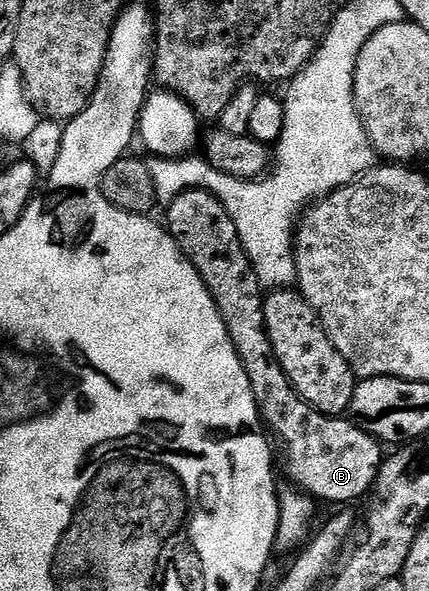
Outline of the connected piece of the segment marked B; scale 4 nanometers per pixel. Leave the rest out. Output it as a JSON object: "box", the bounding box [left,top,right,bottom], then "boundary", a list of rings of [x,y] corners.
{"box":[163,189,383,505],"boundary":[[[191,189],[179,193],[167,204],[169,211],[163,218],[164,226],[169,236],[176,241],[179,249],[191,261],[191,265],[199,273],[203,285],[211,293],[219,313],[223,317],[223,325],[227,325],[227,333],[235,345],[235,353],[247,373],[247,381],[251,381],[251,393],[259,405],[264,426],[271,432],[279,455],[285,458],[285,467],[289,470],[288,478],[300,487],[306,495],[313,496],[314,500],[326,499],[337,505],[353,505],[356,499],[361,499],[372,492],[377,474],[381,472],[383,462],[382,444],[375,437],[371,437],[348,417],[334,417],[317,411],[307,401],[298,397],[288,379],[286,379],[275,353],[271,349],[271,337],[267,333],[265,324],[265,295],[259,277],[251,265],[248,253],[243,249],[239,229],[235,229],[235,221],[231,221],[231,213],[214,197],[210,191]]]}

